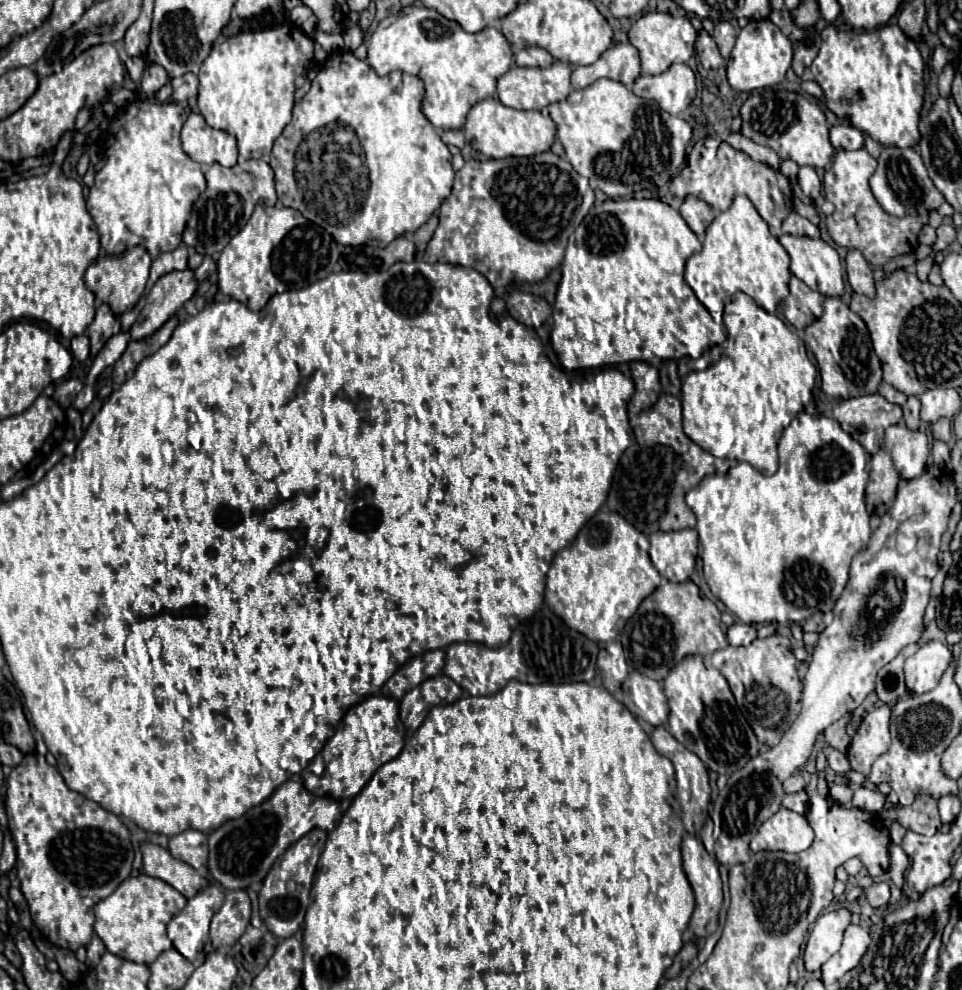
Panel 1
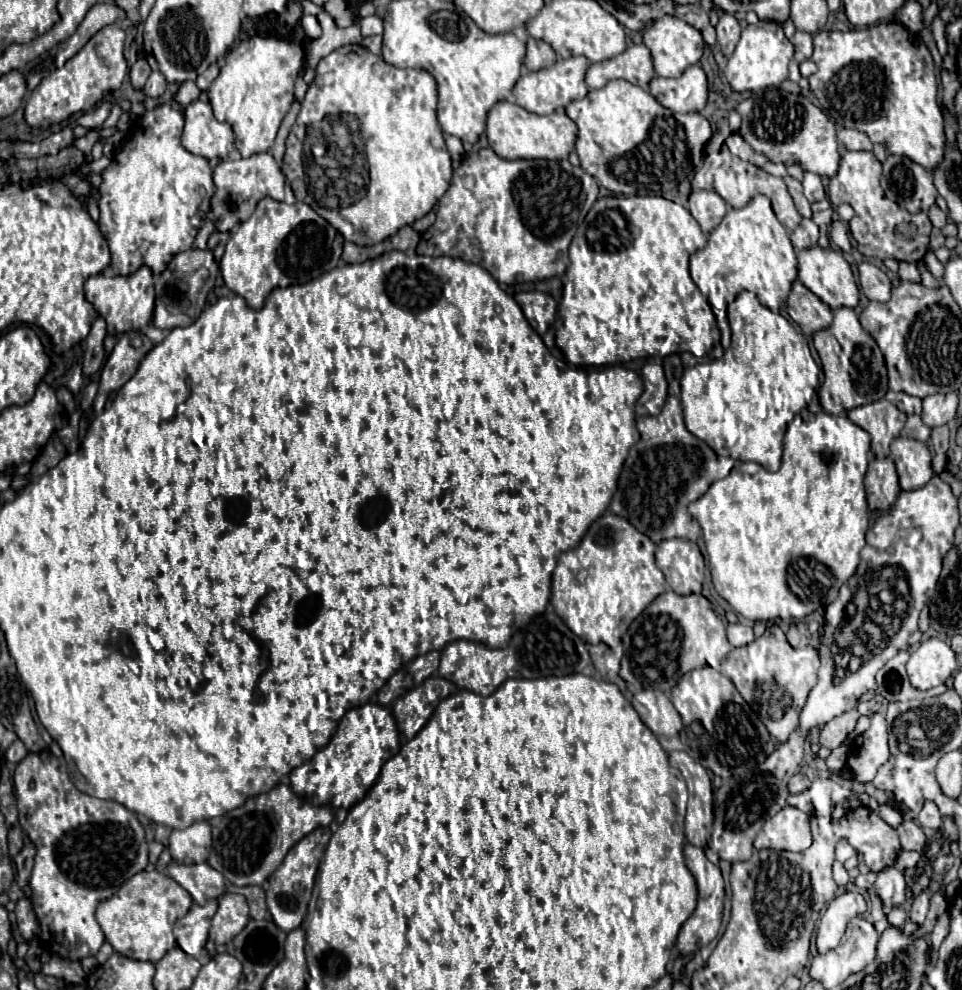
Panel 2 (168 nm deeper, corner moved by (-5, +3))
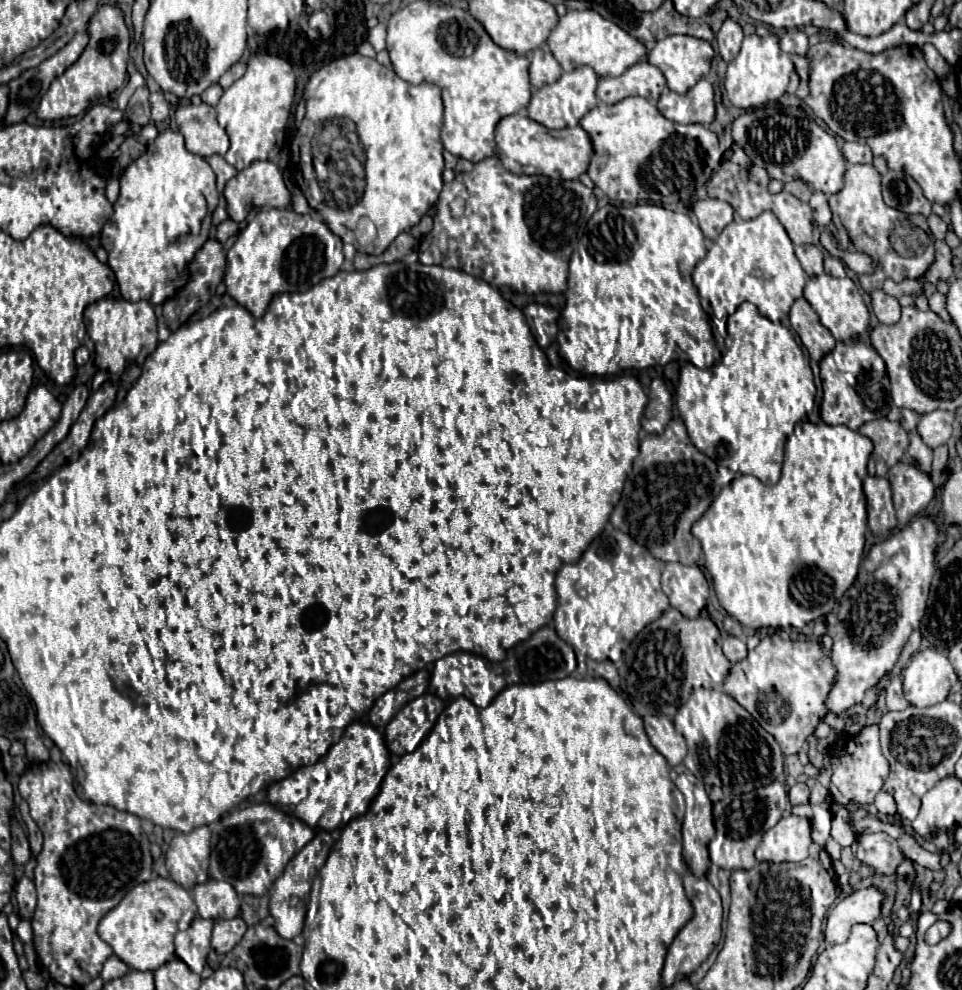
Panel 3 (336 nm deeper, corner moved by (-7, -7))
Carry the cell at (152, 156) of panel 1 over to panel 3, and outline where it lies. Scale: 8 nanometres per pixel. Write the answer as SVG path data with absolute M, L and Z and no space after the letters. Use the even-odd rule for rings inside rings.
M162 130L162 134L148 146L148 150L134 160L120 178L120 198L114 204L114 214L102 230L102 246L108 252L108 264L116 274L124 300L138 302L150 300L150 304L164 304L174 298L180 288L186 286L186 266L194 260L194 254L208 238L200 238L202 220L208 214L208 198L214 198L216 174L206 158L186 150L180 132Z

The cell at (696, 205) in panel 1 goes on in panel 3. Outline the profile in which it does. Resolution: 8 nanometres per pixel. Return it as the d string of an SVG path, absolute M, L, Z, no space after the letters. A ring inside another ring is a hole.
M714 198L698 200L692 206L694 216L698 218L698 226L708 240L716 240L716 236L732 222L734 210L728 202L720 202Z

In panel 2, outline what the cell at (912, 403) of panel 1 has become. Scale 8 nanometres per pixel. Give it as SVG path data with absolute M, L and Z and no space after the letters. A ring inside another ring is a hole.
M912 414L912 416L908 416L908 422L906 422L902 434L908 436L908 438L918 438L922 442L928 442L930 428L922 422L922 418L918 414Z

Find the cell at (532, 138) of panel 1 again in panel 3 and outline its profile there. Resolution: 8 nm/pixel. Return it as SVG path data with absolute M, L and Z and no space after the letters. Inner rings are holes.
M524 114L506 116L496 126L496 156L512 174L542 174L548 178L578 180L578 176L588 170L592 154L590 136L580 126L550 130Z

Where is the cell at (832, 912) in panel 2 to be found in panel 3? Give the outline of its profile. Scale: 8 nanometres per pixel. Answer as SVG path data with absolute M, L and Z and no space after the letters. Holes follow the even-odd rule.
M868 886L852 892L840 900L828 914L826 926L826 944L842 944L850 936L850 928L858 922L872 924L880 916L880 908L886 900L886 894L878 886Z

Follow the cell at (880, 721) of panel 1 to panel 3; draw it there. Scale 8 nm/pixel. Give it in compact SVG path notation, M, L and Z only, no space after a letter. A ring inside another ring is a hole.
M828 714L826 724L842 738L838 744L830 746L830 766L832 766L832 784L840 790L840 794L854 802L854 804L872 804L876 794L880 792L886 776L888 776L888 760L880 752L880 740L878 740L878 726L868 724L864 726L858 734L848 734L846 732L846 720L838 714Z

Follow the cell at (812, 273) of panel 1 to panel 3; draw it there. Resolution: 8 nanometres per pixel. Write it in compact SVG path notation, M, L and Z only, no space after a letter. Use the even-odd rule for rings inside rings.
M828 274L816 276L816 280L808 280L804 288L804 298L810 302L814 312L820 316L820 322L832 332L832 336L840 342L854 342L870 328L870 312L850 278L832 278Z

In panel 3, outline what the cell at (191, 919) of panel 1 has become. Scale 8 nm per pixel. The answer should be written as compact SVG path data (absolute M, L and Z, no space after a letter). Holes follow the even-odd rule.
M194 918L190 928L178 932L174 938L176 956L196 974L202 972L206 966L206 958L210 952L210 934L212 934L212 920Z

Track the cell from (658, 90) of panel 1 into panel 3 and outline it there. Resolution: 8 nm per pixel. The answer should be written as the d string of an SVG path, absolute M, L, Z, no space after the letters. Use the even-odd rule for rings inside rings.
M706 78L686 94L676 94L666 88L658 100L658 110L662 116L678 124L710 124L716 116L714 88Z

